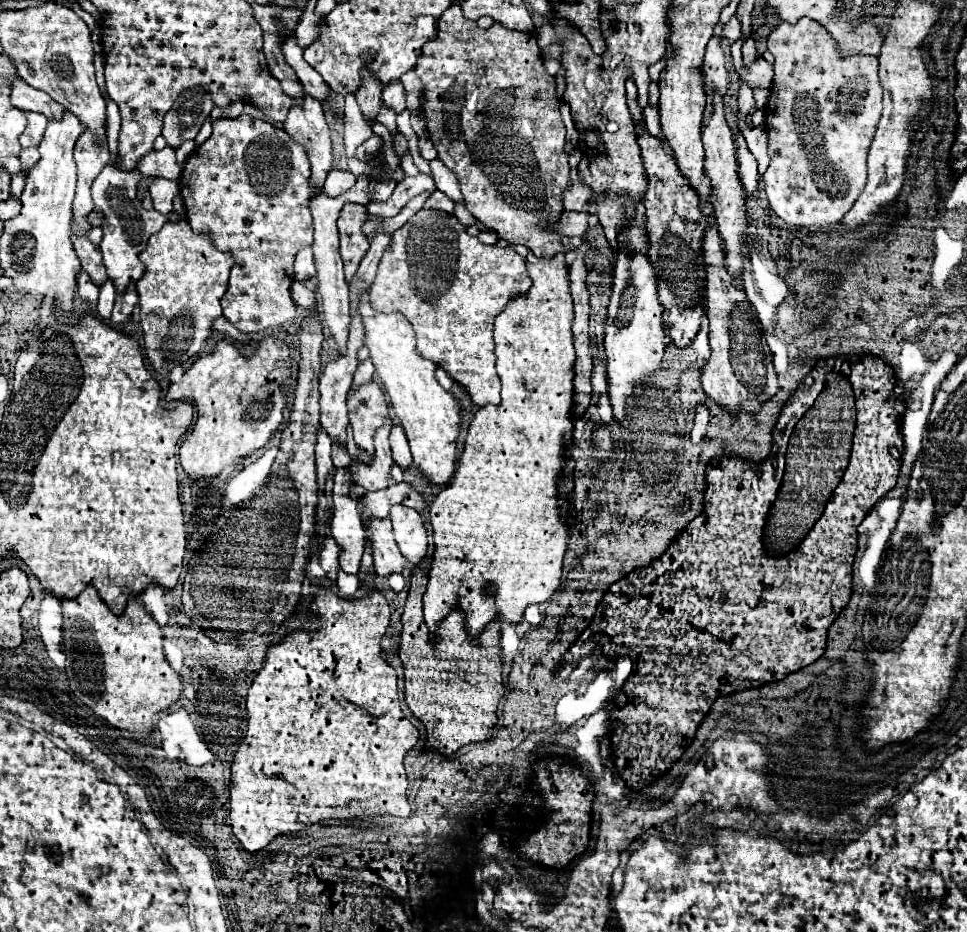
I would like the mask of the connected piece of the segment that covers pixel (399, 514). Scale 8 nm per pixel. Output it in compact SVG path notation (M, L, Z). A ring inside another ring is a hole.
M403 503L391 507L391 521L393 521L393 533L395 543L399 545L401 555L407 559L409 565L417 567L429 551L429 535L423 523L423 517L405 507Z

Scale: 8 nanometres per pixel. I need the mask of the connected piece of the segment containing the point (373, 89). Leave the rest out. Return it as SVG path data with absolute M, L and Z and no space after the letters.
M361 69L363 73L363 85L361 89L355 93L355 99L357 99L357 105L361 109L361 115L363 119L371 125L375 119L377 119L377 113L379 113L379 107L381 107L381 83L369 75L369 69Z

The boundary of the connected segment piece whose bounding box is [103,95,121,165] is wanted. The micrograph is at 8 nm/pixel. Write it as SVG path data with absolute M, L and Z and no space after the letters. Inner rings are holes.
M108 95L103 96L107 109L107 137L108 137L108 149L111 156L111 161L115 165L115 160L118 155L118 137L120 131L121 117L119 114L119 108L116 103L108 97Z

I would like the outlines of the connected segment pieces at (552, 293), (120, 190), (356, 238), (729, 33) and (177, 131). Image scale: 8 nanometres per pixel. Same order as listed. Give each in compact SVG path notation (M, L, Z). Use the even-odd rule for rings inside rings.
M529 253L527 271L533 279L533 287L525 297L513 299L495 319L495 355L503 385L503 403L499 407L481 407L475 413L455 479L431 503L429 521L435 549L427 589L423 593L423 613L431 641L435 641L439 625L453 609L463 611L467 633L477 637L493 619L519 623L529 605L547 601L561 583L563 555L569 537L569 503L557 499L557 481L565 463L563 453L573 445L573 299L565 255L537 259Z
M107 165L97 175L97 179L93 181L93 187L91 187L95 207L105 213L105 225L103 225L105 235L103 235L103 241L99 247L103 251L107 275L111 277L117 293L125 293L129 285L133 285L141 279L141 275L145 273L145 267L143 267L139 255L147 247L149 237L167 223L167 217L163 217L159 211L145 211L141 207L141 201L135 201L137 199L137 195L135 195L137 183L139 183L137 171L125 173L113 165Z
M347 203L337 219L339 239L341 239L341 257L345 261L345 281L351 283L363 255L369 249L369 241L361 231L361 225L367 219L365 205Z
M733 17L725 27L723 27L723 33L725 33L725 37L733 43L733 41L737 41L739 37L741 37L741 25L739 25L739 21Z
M195 87L183 91L165 115L165 125L161 135L165 137L167 145L171 149L177 149L183 141L195 139L203 121L209 117L211 109L213 109L213 101L205 89Z

